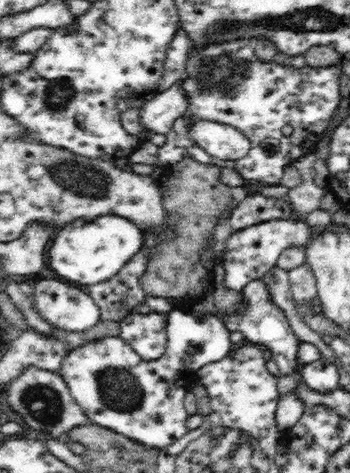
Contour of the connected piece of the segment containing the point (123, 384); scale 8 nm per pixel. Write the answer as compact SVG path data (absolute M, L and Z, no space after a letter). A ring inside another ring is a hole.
M173 308L166 313L166 317L165 329L168 336L166 351L157 360L143 360L131 345L118 335L90 341L68 351L58 370L69 387L71 397L75 398L75 402L91 423L157 450L169 447L175 440L179 440L183 434L189 432L186 426L188 415L184 408L184 399L190 388L199 383L197 370L205 364L225 358L236 347L229 339L230 330L214 313L203 315L191 309Z

